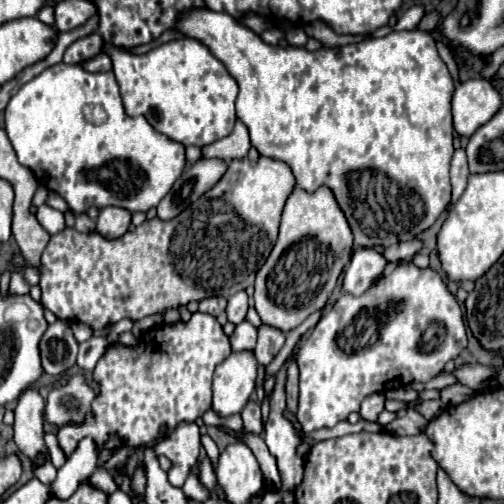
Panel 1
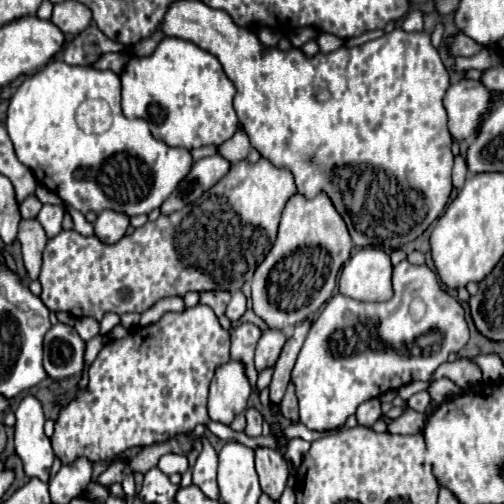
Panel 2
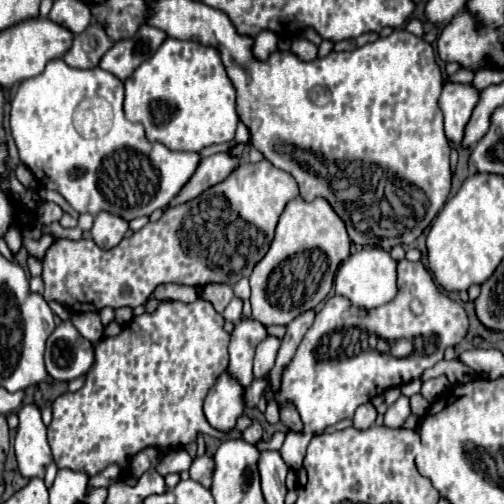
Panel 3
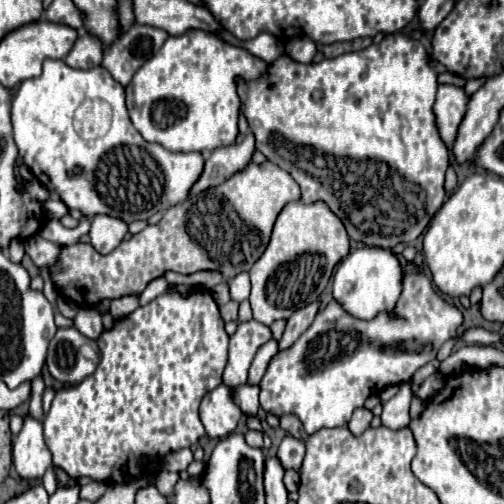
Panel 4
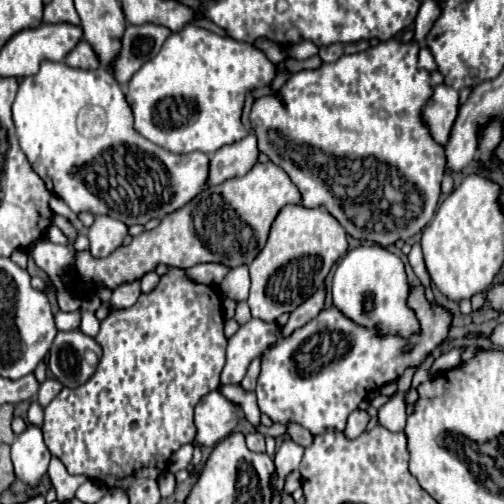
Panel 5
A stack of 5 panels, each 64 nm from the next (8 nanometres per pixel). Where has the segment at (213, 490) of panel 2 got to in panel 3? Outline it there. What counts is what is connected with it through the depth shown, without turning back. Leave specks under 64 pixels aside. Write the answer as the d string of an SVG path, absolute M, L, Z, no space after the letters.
M204 454L200 458L196 458L190 466L190 478L198 480L200 484L204 484L206 488L210 488L212 484L212 472L214 472L214 460L210 454Z

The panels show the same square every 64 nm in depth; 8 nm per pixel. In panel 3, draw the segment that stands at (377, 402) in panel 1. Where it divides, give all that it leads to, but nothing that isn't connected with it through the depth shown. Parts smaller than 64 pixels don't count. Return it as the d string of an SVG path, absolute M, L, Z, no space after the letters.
M368 402L356 410L356 414L352 418L352 426L356 430L368 430L374 424L374 420L376 420L376 408Z

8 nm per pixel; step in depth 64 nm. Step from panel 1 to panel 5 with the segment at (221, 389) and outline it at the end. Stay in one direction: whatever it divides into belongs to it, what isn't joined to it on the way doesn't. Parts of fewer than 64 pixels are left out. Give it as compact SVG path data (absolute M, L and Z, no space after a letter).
M218 390L208 392L194 408L196 438L194 446L216 446L224 436L232 432L238 422L236 406L220 396Z

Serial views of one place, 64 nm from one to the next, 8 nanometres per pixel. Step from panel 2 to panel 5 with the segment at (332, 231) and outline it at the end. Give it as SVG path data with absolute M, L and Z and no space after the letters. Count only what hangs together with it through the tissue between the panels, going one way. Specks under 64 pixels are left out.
M296 204L284 206L270 228L266 246L250 264L252 286L248 306L252 316L260 320L276 320L280 314L292 312L308 296L312 296L320 284L324 284L332 264L342 258L346 250L346 232L334 216L328 216L328 212L320 208L310 210Z

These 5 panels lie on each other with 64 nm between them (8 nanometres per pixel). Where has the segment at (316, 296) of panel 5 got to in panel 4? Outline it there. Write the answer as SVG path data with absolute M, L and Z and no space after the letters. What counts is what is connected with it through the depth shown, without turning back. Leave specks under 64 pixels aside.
M314 300L314 302L306 304L304 308L296 310L288 318L286 330L284 330L282 338L280 338L280 348L288 348L288 344L294 344L296 342L296 336L300 336L300 332L304 332L312 324L312 320L314 320L314 316L318 312L318 306L320 306L320 300Z

